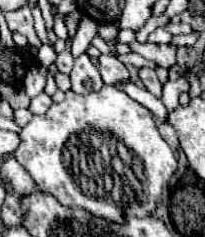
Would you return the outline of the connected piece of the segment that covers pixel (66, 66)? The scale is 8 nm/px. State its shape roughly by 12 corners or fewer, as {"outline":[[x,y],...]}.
{"outline":[[70,43],[66,51],[56,57],[57,68],[70,75],[74,59],[70,55]]}

